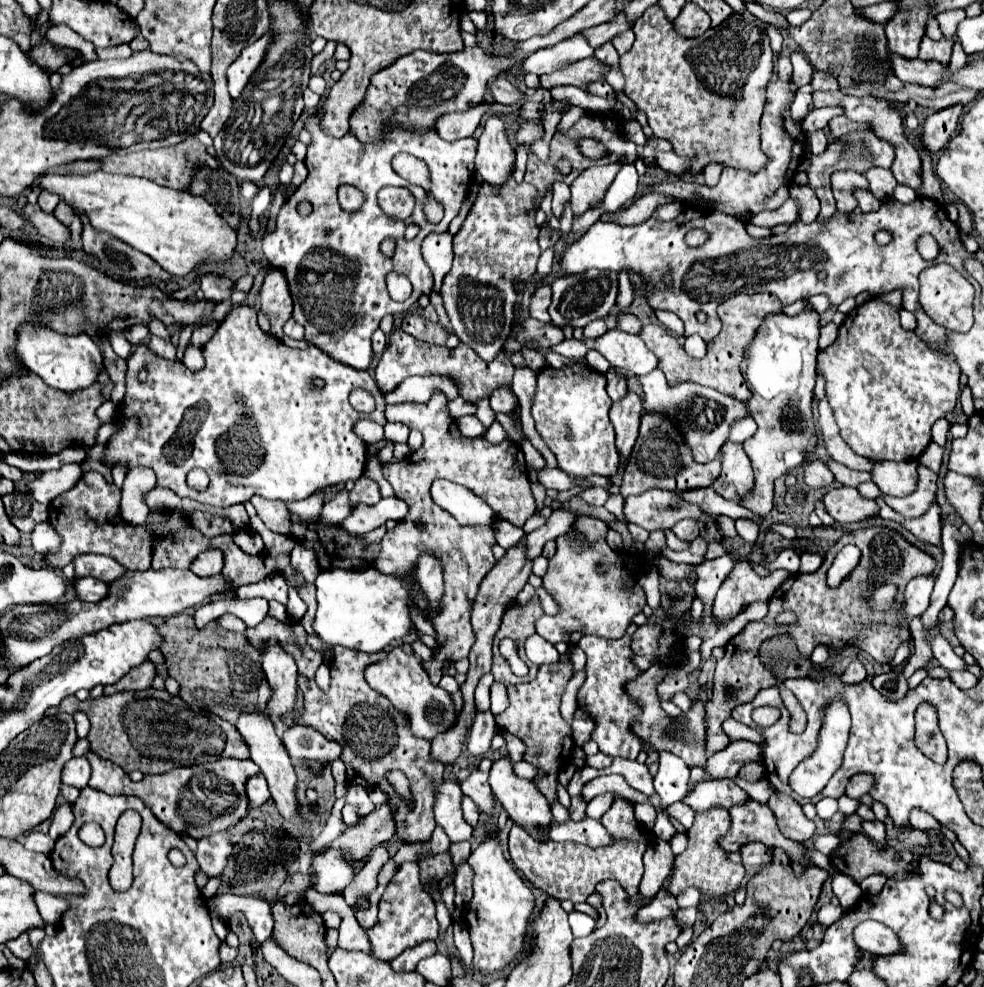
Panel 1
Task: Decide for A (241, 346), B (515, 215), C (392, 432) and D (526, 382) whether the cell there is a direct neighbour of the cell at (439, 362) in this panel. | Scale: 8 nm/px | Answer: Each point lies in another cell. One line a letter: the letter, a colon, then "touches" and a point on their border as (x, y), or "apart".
A: touches (378, 386)
B: touches (478, 354)
C: apart
D: touches (512, 376)

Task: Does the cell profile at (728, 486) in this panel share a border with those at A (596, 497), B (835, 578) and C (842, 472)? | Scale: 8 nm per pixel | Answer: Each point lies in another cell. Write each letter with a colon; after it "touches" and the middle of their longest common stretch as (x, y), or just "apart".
A: apart
B: apart
C: apart

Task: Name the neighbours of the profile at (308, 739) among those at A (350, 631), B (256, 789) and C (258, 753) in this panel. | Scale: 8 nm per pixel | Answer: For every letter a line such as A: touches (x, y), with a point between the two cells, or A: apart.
A: apart
B: apart
C: touches (287, 751)

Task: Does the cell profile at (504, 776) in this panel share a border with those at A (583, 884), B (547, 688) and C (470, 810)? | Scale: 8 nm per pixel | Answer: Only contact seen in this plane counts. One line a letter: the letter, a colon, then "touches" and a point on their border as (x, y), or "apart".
A: touches (530, 835)
B: touches (539, 792)
C: apart

